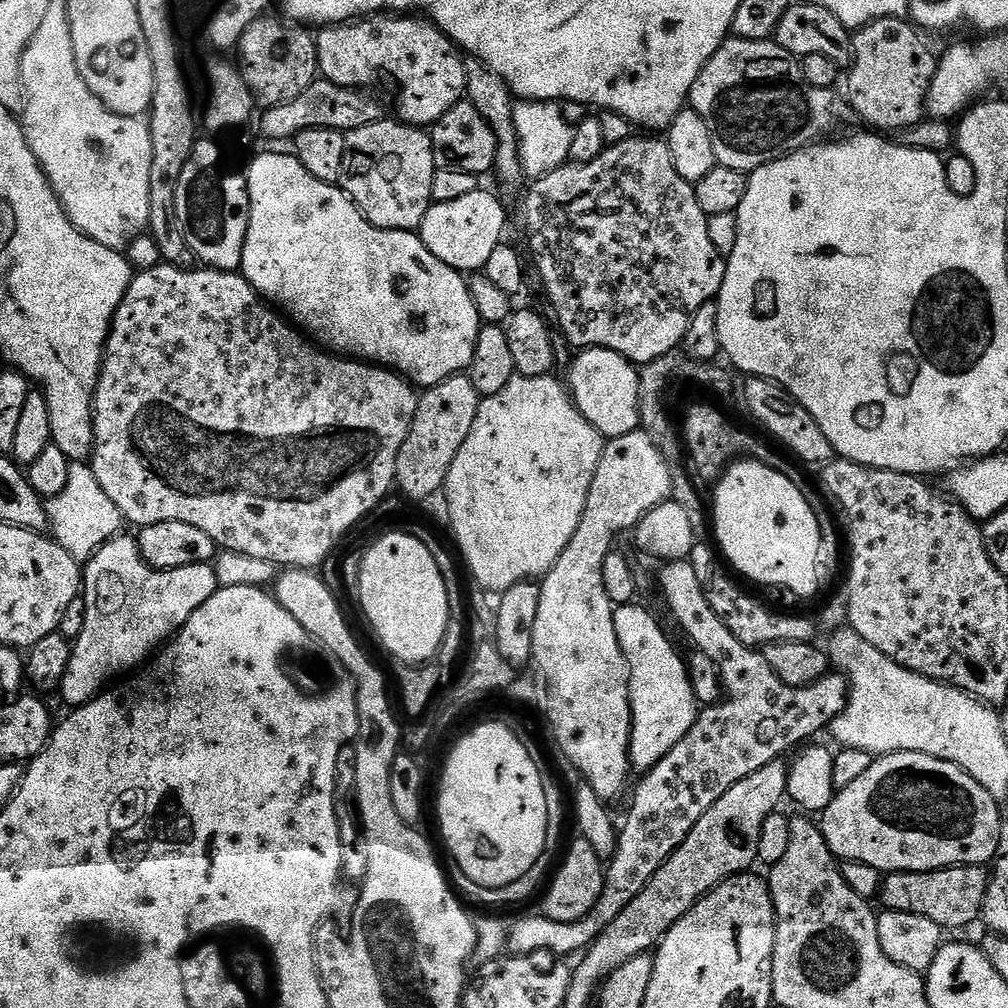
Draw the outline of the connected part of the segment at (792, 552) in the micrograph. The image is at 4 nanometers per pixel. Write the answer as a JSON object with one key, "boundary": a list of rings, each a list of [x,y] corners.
{"boundary":[[[741,458],[724,469],[711,493],[710,524],[723,559],[756,584],[789,588],[796,596],[812,596],[822,588],[816,579],[820,527],[810,502],[776,468]]]}

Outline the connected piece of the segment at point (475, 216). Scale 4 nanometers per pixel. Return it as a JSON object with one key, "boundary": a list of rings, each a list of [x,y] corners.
{"boundary":[[[477,190],[455,202],[433,203],[418,229],[420,240],[446,266],[461,274],[476,274],[490,262],[490,254],[505,239],[504,204],[492,192]]]}

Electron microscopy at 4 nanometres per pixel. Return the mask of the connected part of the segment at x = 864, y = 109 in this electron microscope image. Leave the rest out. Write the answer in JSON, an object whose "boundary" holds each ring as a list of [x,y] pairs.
{"boundary":[[[904,18],[875,20],[853,35],[852,63],[846,72],[848,100],[852,103],[853,110],[872,127],[869,129],[895,134],[904,128],[913,128],[925,119],[928,91],[938,67],[938,56],[924,45],[924,40],[919,35],[923,36]]]}

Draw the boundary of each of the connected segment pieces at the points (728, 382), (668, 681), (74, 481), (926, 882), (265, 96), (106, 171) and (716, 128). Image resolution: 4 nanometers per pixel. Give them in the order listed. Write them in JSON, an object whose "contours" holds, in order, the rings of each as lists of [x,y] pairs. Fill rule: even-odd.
{"contours":[[[[679,348],[674,351],[668,351],[662,357],[656,358],[648,364],[641,365],[639,369],[641,427],[643,431],[648,433],[651,440],[659,446],[667,459],[674,460],[674,457],[680,454],[680,434],[677,427],[675,430],[664,408],[664,392],[670,383],[678,380],[688,380],[728,396],[734,390],[734,378],[736,376],[727,365],[721,364],[715,361],[698,362],[697,360],[690,359],[685,355],[683,349]]],[[[633,602],[631,604],[619,605],[614,611],[614,634],[618,634],[618,646],[622,650],[622,654],[628,663],[628,697],[630,698],[630,710],[632,711],[632,741],[628,744],[628,756],[632,760],[632,767],[637,773],[643,774],[649,772],[653,766],[666,754],[670,754],[670,750],[674,750],[674,746],[678,746],[678,742],[682,742],[682,738],[686,738],[686,734],[694,726],[698,715],[698,701],[695,692],[692,689],[691,678],[688,676],[688,665],[685,659],[680,658],[676,653],[675,648],[671,642],[668,641],[664,634],[663,628],[659,622],[651,616],[644,608],[639,608],[639,603]]],[[[73,462],[70,466],[70,479],[66,482],[66,490],[62,494],[51,497],[47,501],[48,526],[51,539],[62,545],[70,554],[70,558],[87,562],[105,542],[112,539],[125,527],[124,515],[110,502],[110,497],[102,486],[98,486],[98,478],[94,478],[94,470],[87,463]]],[[[957,866],[955,868],[937,868],[935,872],[893,872],[883,877],[880,885],[880,894],[878,897],[879,903],[884,903],[883,907],[889,912],[901,912],[902,914],[922,914],[922,918],[930,918],[930,922],[938,922],[938,926],[945,930],[951,930],[951,928],[964,928],[967,924],[972,924],[981,919],[984,911],[984,899],[986,898],[986,890],[988,889],[988,877],[989,873],[980,866]]],[[[261,18],[246,30],[238,45],[240,75],[248,84],[253,97],[264,106],[294,102],[318,79],[316,36],[307,27],[296,22]]],[[[51,10],[46,14],[45,20],[39,26],[37,33],[30,38],[29,44],[25,47],[25,52],[21,56],[20,79],[23,81],[24,110],[22,113],[22,123],[24,133],[26,134],[26,142],[34,154],[34,158],[38,158],[38,162],[50,182],[50,186],[56,192],[56,196],[64,208],[64,213],[68,215],[70,222],[82,235],[89,236],[94,242],[98,242],[107,248],[127,249],[127,244],[140,231],[143,233],[147,229],[148,219],[150,218],[150,168],[151,159],[154,155],[151,150],[151,130],[149,125],[143,119],[135,116],[119,116],[114,114],[108,108],[105,108],[103,102],[90,90],[90,86],[86,86],[82,74],[76,69],[74,42],[72,41],[67,11],[60,10],[58,12],[58,10]]],[[[729,38],[704,63],[704,69],[700,71],[692,87],[690,108],[702,117],[716,137],[714,154],[717,165],[751,174],[770,162],[823,141],[827,137],[824,135],[836,124],[836,94],[831,88],[810,86],[810,82],[806,82],[804,77],[801,61],[791,56],[775,39]]]]}

